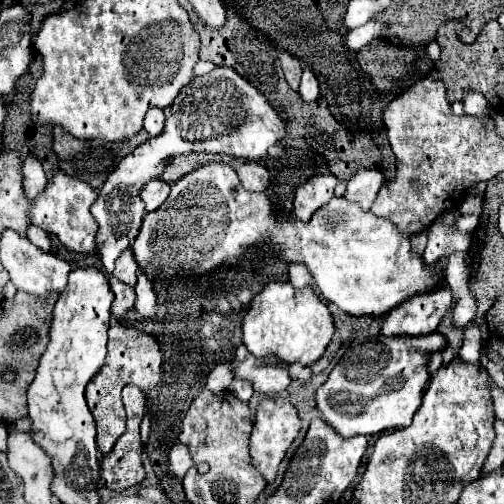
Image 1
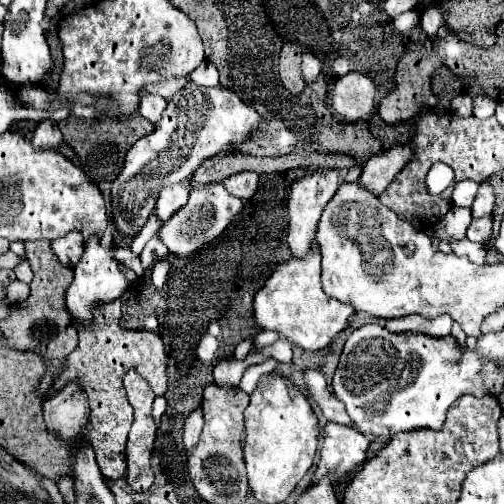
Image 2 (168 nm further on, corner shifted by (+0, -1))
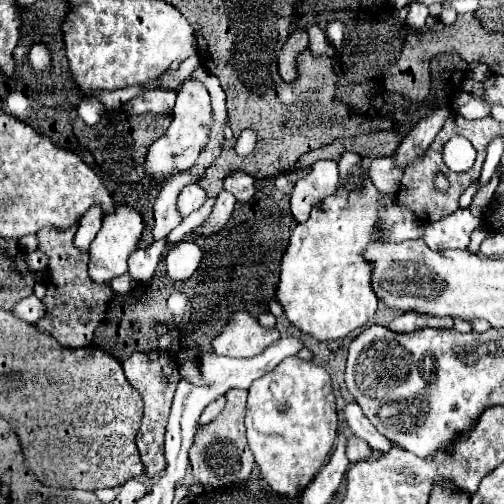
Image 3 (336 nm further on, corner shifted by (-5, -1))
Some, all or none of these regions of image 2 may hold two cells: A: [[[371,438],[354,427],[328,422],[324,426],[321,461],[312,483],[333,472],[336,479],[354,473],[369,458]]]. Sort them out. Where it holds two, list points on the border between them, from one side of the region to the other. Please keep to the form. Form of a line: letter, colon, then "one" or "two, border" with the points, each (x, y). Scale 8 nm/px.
A: one

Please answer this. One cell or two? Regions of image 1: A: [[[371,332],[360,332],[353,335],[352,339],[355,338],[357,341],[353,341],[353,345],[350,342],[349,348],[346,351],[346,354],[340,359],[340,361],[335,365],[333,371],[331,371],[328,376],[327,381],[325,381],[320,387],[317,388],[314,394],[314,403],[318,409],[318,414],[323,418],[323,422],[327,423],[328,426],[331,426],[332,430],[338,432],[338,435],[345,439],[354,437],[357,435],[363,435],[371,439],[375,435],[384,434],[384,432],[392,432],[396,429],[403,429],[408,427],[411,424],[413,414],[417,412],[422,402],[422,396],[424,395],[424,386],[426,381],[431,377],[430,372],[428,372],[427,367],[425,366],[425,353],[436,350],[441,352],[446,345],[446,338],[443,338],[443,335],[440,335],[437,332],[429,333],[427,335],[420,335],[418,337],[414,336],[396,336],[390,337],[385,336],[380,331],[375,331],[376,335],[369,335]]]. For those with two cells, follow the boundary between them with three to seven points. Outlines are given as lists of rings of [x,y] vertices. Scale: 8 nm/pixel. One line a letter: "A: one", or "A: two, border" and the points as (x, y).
A: one

